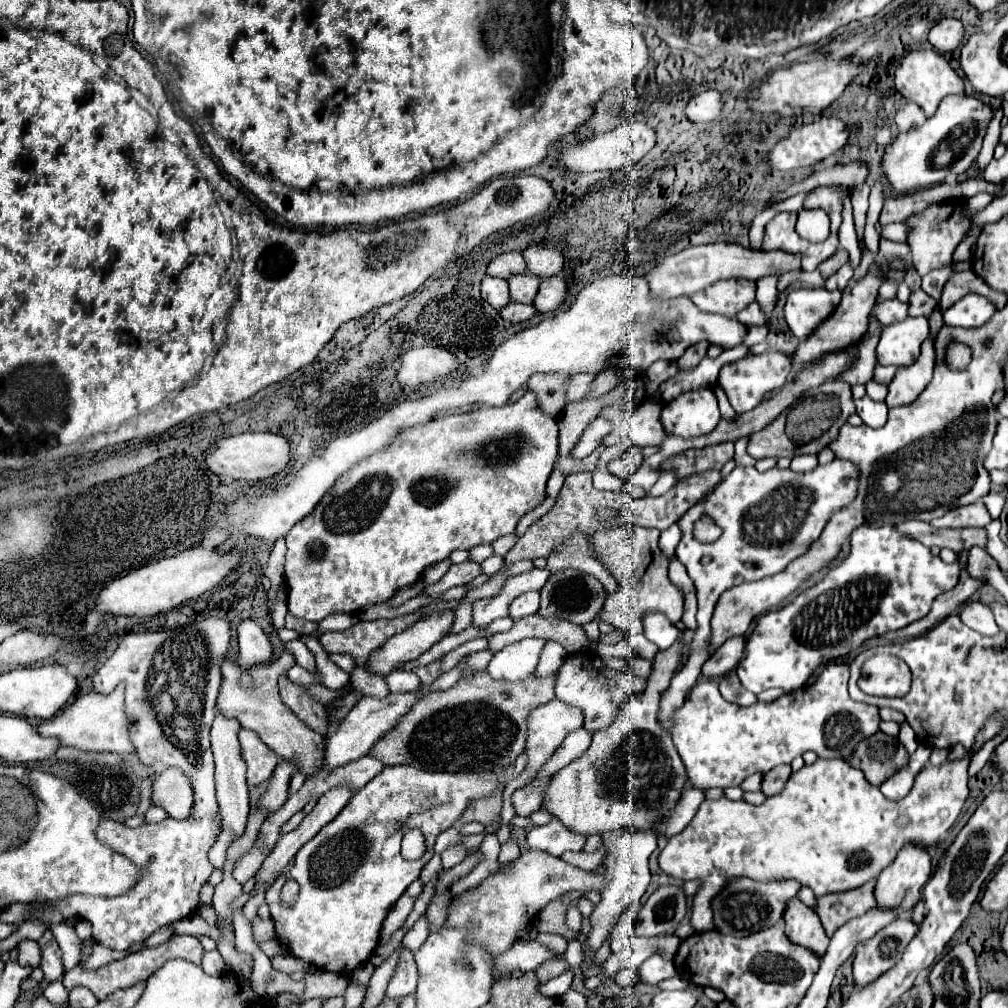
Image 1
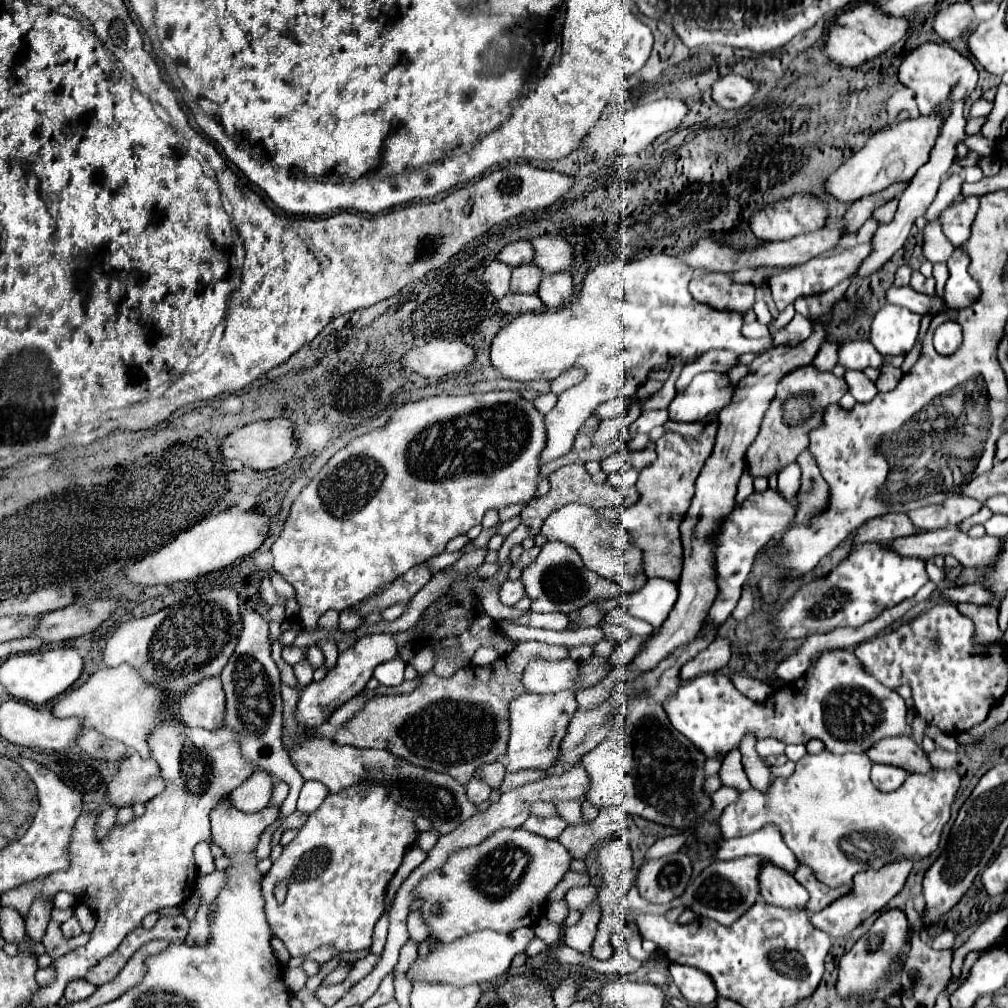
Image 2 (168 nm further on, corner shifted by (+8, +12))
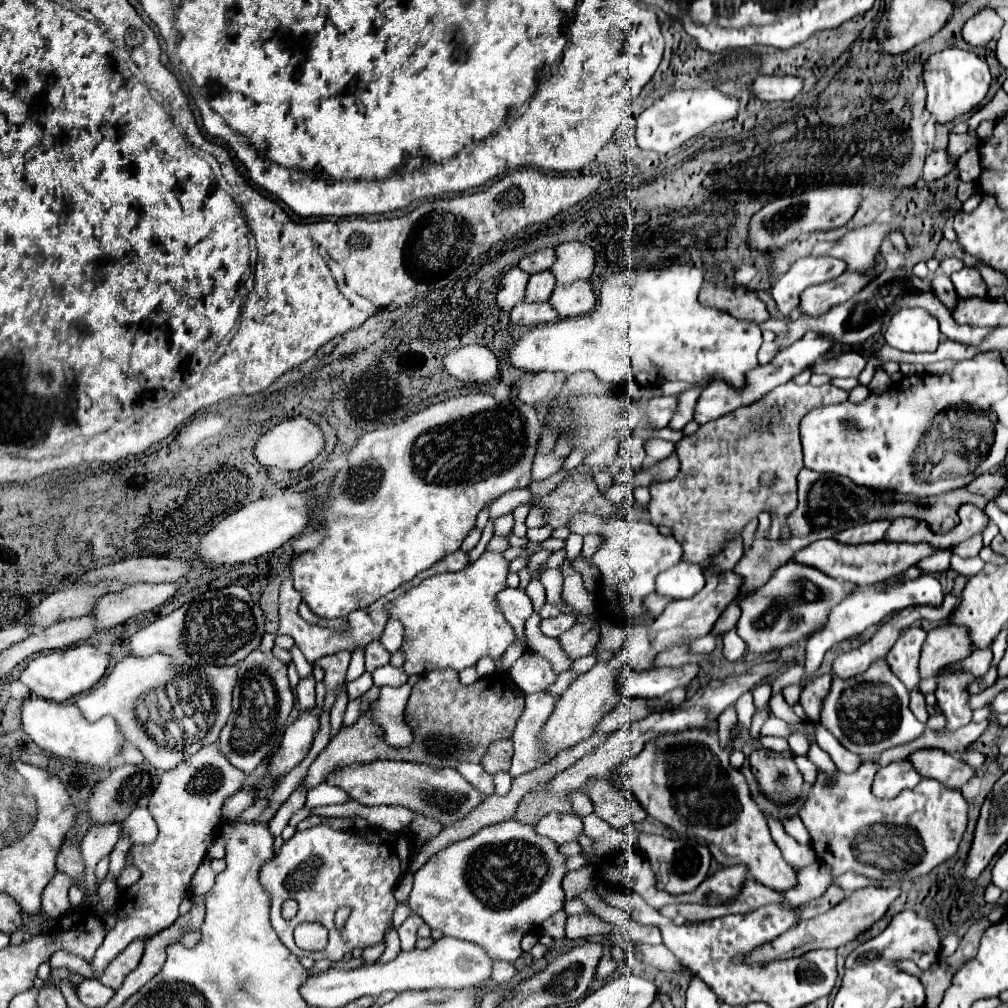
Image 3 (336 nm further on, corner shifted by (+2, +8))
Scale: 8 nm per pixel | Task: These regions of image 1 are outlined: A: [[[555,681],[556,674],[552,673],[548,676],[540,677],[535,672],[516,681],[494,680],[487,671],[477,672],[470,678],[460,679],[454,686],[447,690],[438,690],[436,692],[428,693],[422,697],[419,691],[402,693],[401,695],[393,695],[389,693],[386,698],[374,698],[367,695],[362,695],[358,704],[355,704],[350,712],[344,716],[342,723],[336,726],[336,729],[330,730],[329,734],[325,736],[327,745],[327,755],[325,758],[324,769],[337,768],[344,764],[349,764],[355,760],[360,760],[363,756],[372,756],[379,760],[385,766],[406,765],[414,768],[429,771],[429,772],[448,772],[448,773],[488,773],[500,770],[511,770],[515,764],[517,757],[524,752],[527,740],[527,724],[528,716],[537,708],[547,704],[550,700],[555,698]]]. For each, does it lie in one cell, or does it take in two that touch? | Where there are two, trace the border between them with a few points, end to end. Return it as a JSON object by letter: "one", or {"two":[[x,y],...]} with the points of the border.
{"A":{"two":[[421,696],[366,752],[367,754]]}}

